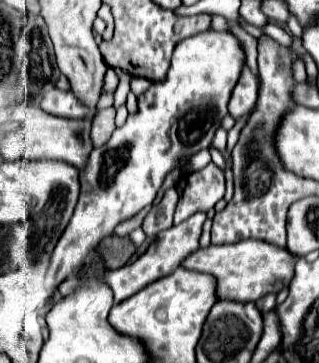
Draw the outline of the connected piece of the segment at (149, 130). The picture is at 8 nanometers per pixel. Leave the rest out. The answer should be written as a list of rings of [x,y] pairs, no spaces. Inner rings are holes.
[[[207,30],[179,42],[179,46],[173,52],[167,78],[163,82],[153,82],[149,90],[137,98],[137,106],[139,106],[137,112],[129,114],[125,124],[121,128],[115,128],[113,136],[101,148],[95,148],[89,154],[87,166],[81,170],[81,198],[47,266],[45,284],[49,294],[57,290],[57,284],[63,282],[65,276],[71,276],[77,270],[77,266],[81,266],[81,262],[85,260],[85,254],[89,254],[89,250],[97,246],[105,236],[109,236],[113,228],[117,226],[117,222],[131,218],[133,214],[137,214],[141,208],[149,206],[155,200],[165,176],[173,168],[177,168],[183,158],[189,158],[195,152],[209,148],[215,136],[215,130],[221,126],[221,118],[227,114],[227,102],[239,80],[243,62],[245,62],[245,54],[241,50],[239,40],[227,32]]]

